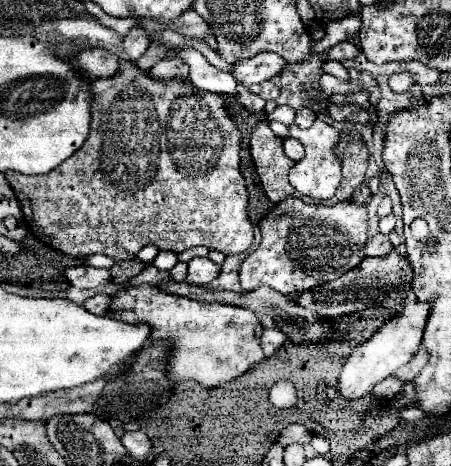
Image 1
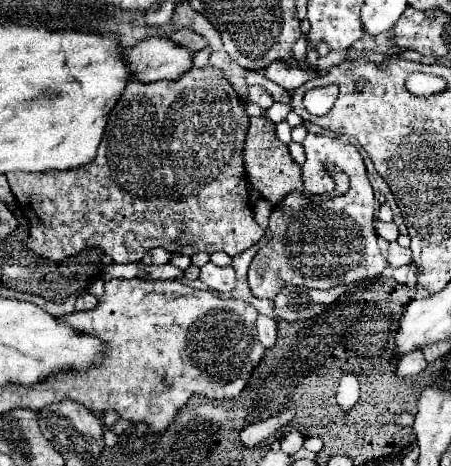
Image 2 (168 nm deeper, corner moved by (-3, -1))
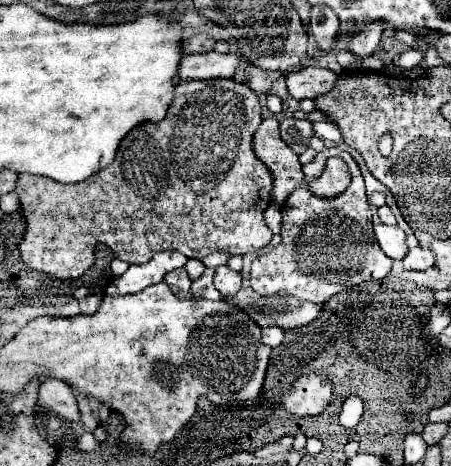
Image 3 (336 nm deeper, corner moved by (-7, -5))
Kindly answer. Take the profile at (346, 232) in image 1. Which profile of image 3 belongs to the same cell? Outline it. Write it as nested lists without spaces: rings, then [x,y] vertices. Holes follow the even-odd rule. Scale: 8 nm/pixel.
[[[327,147],[317,153],[315,159],[303,165],[303,173],[309,181],[317,179],[323,171],[327,157],[339,155],[347,161],[347,167],[353,175],[355,185],[349,185],[345,193],[333,199],[321,199],[309,193],[305,187],[295,189],[281,207],[283,223],[281,223],[281,243],[271,251],[261,255],[251,265],[251,287],[259,295],[275,295],[277,291],[293,293],[305,301],[325,303],[335,293],[363,281],[383,279],[391,271],[391,259],[379,249],[375,241],[373,223],[371,223],[371,203],[365,195],[365,185],[359,181],[361,171],[355,159],[347,151],[339,151],[337,147]]]

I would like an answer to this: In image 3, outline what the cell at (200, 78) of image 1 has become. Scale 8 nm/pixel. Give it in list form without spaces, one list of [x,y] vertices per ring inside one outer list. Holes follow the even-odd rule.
[[[317,121],[317,123],[311,123],[313,125],[313,133],[327,139],[327,141],[343,141],[341,135],[339,135],[339,129],[333,125],[333,123],[327,123],[327,121]]]

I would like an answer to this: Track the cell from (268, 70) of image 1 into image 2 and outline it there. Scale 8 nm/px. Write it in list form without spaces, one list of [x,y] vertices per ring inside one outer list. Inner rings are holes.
[[[273,61],[267,69],[265,69],[265,77],[271,79],[273,83],[281,85],[283,89],[287,91],[295,91],[299,89],[301,85],[305,85],[307,81],[315,79],[315,75],[323,75],[323,71],[315,71],[315,69],[299,69],[291,63],[283,63],[283,61]]]

